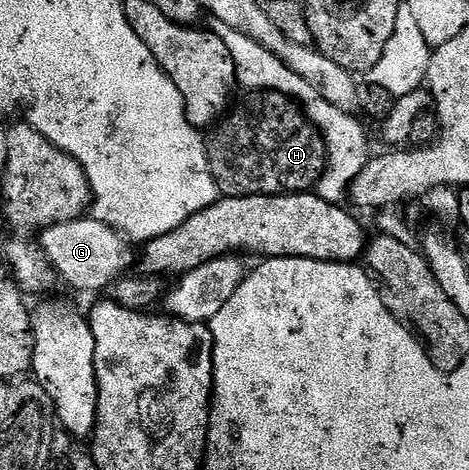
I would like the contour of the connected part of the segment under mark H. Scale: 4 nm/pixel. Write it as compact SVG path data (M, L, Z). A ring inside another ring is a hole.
M250 91L244 97L246 99L238 107L236 104L207 135L205 152L209 162L209 172L218 192L225 197L300 195L312 192L327 161L325 138L317 130L317 126L305 116L297 100L283 93Z

